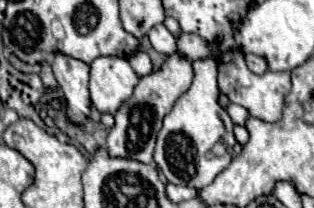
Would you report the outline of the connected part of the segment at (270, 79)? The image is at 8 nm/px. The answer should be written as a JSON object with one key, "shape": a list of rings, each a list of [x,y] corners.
{"shape":[[[228,50],[218,58],[218,88],[230,98],[230,102],[244,106],[250,112],[250,116],[266,122],[278,122],[282,118],[284,98],[290,92],[290,74],[268,70],[262,76],[258,76],[252,70],[248,70],[242,50]]]}

